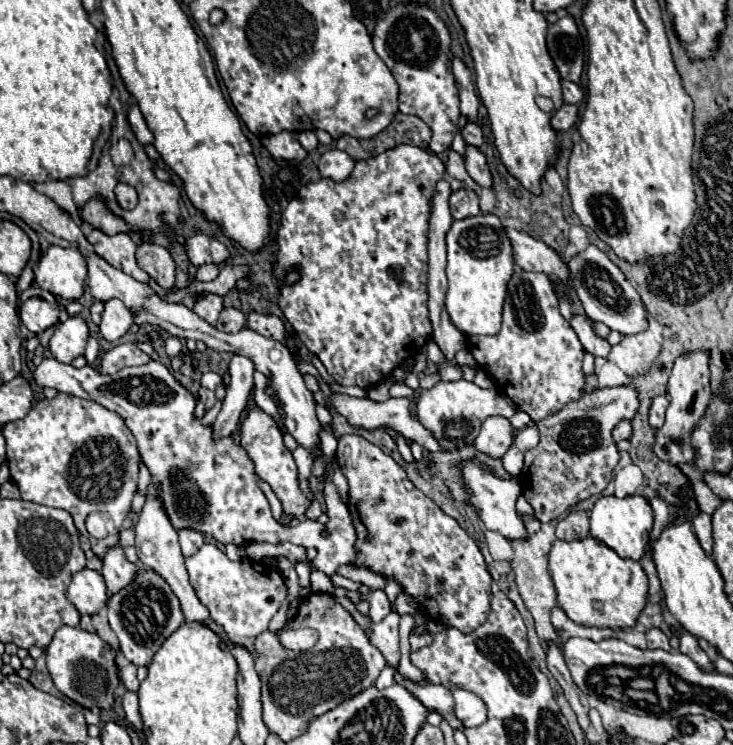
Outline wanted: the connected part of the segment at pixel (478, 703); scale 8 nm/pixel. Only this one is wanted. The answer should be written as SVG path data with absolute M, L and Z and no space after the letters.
M460 688L454 690L452 694L454 694L454 702L456 702L454 712L466 728L470 728L470 726L474 728L474 726L480 726L486 722L486 718L488 718L486 704L476 694L472 694L468 690L460 690Z

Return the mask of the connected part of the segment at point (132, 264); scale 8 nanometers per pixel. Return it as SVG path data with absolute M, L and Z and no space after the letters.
M94 228L88 234L88 242L92 242L92 246L96 248L96 252L112 266L116 266L118 270L124 270L126 274L130 274L132 278L140 280L140 282L148 282L148 274L136 264L136 244L130 238L130 234L114 234L108 236L102 230Z

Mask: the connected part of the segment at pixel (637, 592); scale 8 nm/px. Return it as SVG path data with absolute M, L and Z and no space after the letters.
M586 536L580 540L556 540L548 554L548 566L556 584L558 604L574 622L614 630L636 624L648 594L648 578L640 562L620 558L600 540Z

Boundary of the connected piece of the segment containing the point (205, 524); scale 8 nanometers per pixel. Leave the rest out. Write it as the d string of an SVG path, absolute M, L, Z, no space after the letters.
M44 358L34 372L34 380L40 386L52 386L58 392L66 392L78 398L88 398L116 414L126 422L136 438L142 462L148 466L152 480L160 484L160 500L164 502L170 522L180 528L194 528L210 534L220 544L244 546L248 542L294 542L300 546L314 546L318 560L314 566L324 574L334 574L338 566L352 564L352 546L356 542L356 530L352 530L348 506L342 502L338 488L324 476L322 484L328 522L318 524L312 520L300 522L294 528L282 526L272 518L270 506L256 482L254 464L242 446L236 446L232 438L212 442L210 426L204 428L200 418L194 418L196 398L180 386L172 372L150 360L142 366L126 366L116 374L100 374L92 366L74 368L62 364L56 358Z

